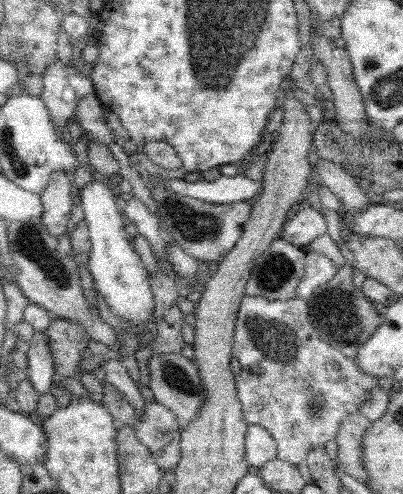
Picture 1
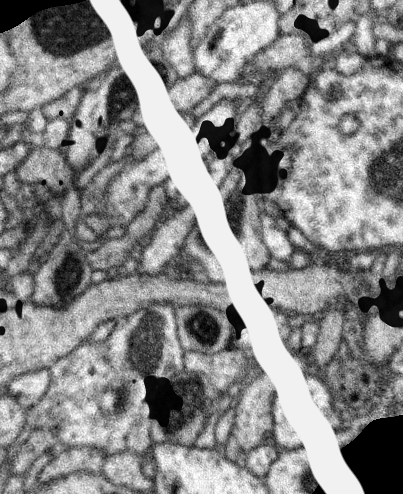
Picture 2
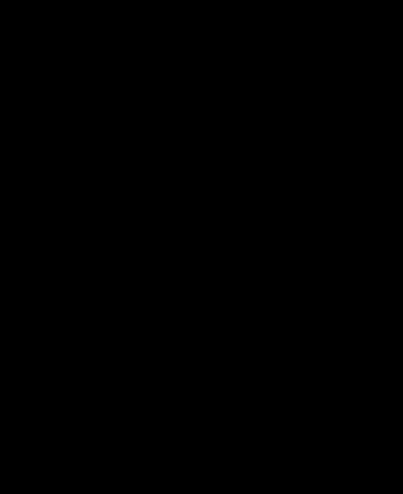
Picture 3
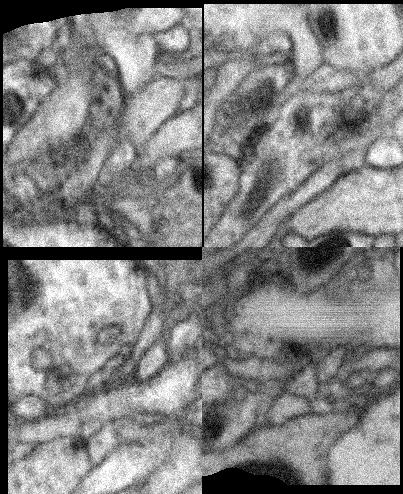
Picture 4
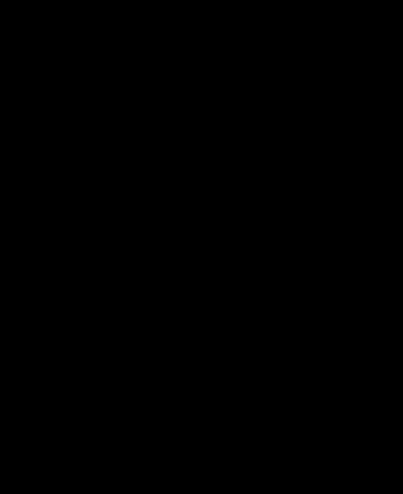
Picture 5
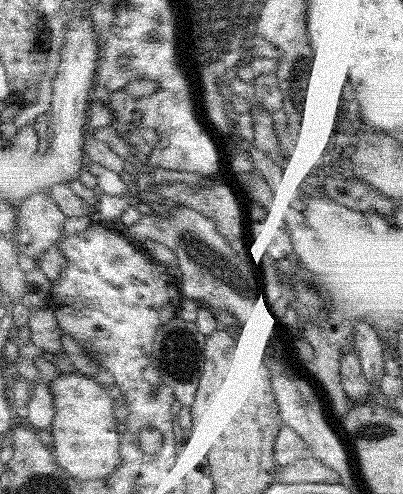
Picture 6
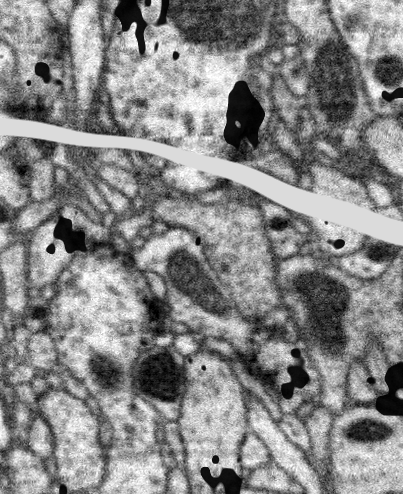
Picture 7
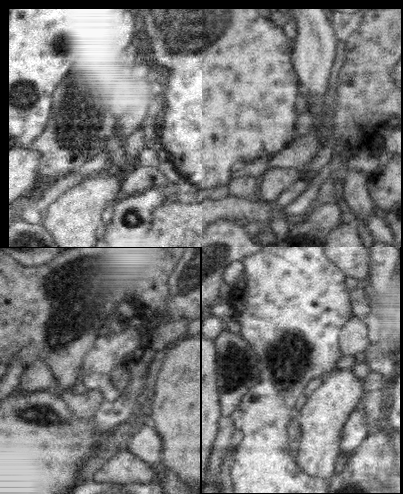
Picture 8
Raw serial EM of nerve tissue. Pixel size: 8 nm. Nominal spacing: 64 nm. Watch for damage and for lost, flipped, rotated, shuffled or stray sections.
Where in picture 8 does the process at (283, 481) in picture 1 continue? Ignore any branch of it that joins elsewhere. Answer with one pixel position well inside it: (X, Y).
(122, 468)

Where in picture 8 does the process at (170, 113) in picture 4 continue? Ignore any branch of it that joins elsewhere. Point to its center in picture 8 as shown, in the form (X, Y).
(72, 219)

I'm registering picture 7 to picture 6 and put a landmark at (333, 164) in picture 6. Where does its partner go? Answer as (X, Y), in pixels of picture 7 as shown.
(340, 138)

